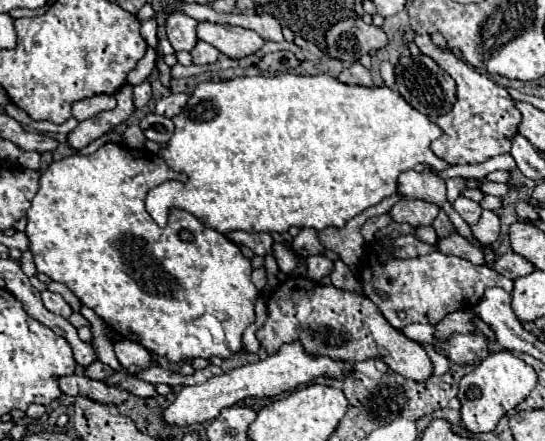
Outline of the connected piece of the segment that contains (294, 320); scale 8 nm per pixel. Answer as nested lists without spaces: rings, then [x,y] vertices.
[[[288,276],[274,288],[268,300],[268,318],[256,332],[256,338],[268,354],[276,354],[282,344],[300,342],[310,356],[328,356],[350,364],[382,358],[390,370],[404,378],[424,382],[432,376],[432,362],[426,350],[390,326],[372,300],[358,292],[338,290],[332,284],[322,286],[306,276]]]

